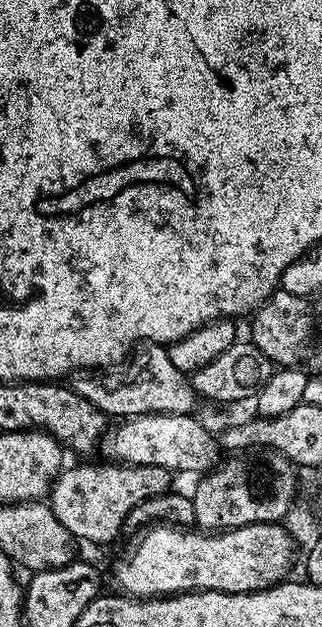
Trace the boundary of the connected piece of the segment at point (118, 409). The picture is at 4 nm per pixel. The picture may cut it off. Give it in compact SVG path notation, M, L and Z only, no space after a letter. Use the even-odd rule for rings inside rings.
M140 345L131 352L131 355L115 369L100 369L95 373L81 374L77 378L81 379L74 383L75 391L86 397L90 405L94 405L108 417L191 415L197 410L195 408L198 402L197 393L186 378L185 372L174 369L167 346Z

